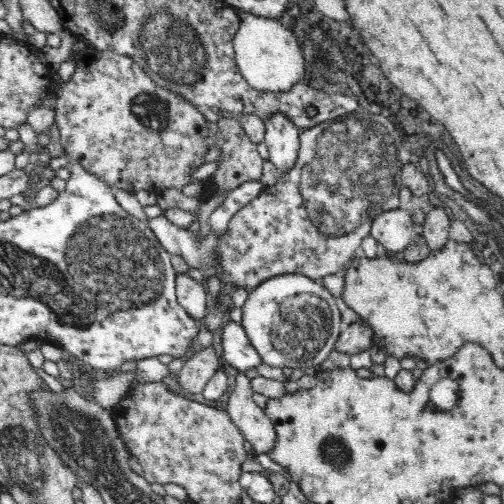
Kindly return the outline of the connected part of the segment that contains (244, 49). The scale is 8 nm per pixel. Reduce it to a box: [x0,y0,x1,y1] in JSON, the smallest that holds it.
[232,10,306,92]

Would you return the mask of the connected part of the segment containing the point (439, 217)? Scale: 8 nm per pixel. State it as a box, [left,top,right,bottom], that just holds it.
[420,197,450,252]

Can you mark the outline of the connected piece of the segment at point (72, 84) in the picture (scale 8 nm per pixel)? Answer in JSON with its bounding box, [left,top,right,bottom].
[54,46,213,194]

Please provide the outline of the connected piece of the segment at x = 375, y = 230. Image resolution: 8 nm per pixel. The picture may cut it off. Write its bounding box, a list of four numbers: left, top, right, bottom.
[370,208,418,254]

